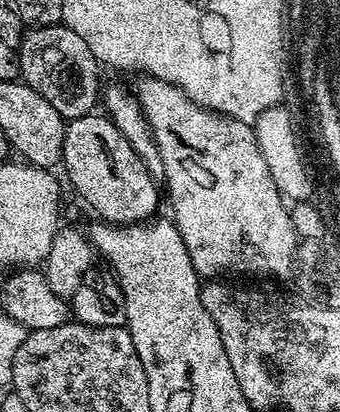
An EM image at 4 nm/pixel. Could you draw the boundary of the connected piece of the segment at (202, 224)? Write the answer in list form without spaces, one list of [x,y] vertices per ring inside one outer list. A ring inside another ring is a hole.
[[[144,76],[141,79],[141,82],[134,86],[134,93],[150,124],[154,140],[158,144],[158,152],[162,156],[164,165],[163,181],[168,182],[168,194],[172,197],[172,210],[176,213],[174,215],[176,231],[182,236],[182,240],[190,252],[190,260],[194,264],[196,273],[208,280],[216,280],[221,276],[232,276],[228,274],[277,274],[280,278],[284,278],[288,274],[289,277],[293,273],[293,229],[289,227],[288,218],[284,218],[287,205],[270,176],[270,168],[262,156],[262,148],[258,148],[255,129],[249,123],[232,118],[229,114],[220,114],[216,110],[210,110],[207,106],[200,105],[173,82],[164,82],[160,78],[151,76]]]

